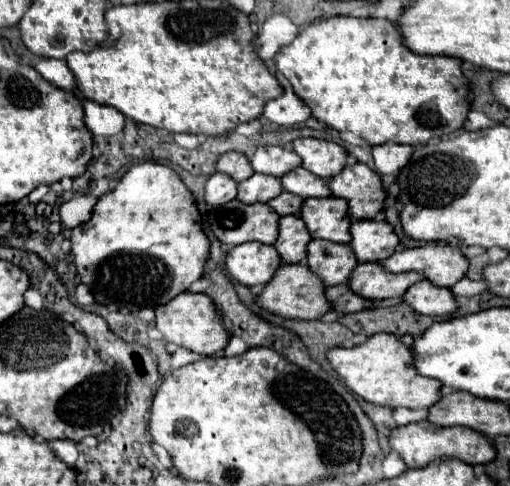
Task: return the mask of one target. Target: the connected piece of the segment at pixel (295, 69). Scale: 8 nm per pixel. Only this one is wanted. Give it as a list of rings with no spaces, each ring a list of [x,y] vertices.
[[[334,16],[330,20],[322,20],[320,24],[308,24],[306,28],[300,30],[300,34],[294,38],[292,44],[286,44],[286,48],[282,48],[282,52],[278,52],[278,56],[274,56],[274,66],[280,74],[286,76],[286,80],[292,84],[294,94],[300,96],[304,100],[304,104],[312,110],[312,118],[316,118],[318,122],[326,124],[328,128],[334,128],[338,132],[352,132],[356,136],[360,136],[362,140],[366,140],[370,146],[378,146],[378,144],[386,144],[386,142],[394,142],[394,144],[410,144],[410,146],[418,146],[418,144],[426,144],[430,138],[440,138],[442,134],[452,134],[458,128],[462,128],[462,122],[466,120],[466,114],[470,110],[470,104],[466,100],[466,92],[468,86],[464,82],[462,70],[460,70],[460,60],[458,58],[450,58],[450,56],[420,56],[410,52],[404,44],[402,44],[402,36],[398,34],[396,26],[392,24],[392,20],[374,20],[374,18],[346,18],[346,16]]]

